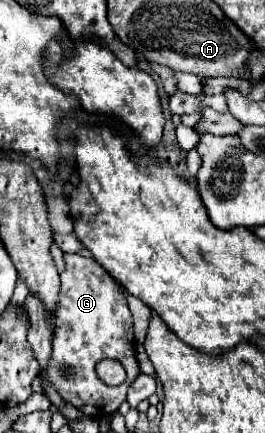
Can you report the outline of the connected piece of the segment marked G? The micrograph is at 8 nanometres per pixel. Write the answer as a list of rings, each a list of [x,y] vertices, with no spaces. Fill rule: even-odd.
[[[64,254],[64,260],[66,260],[66,270],[60,274],[62,288],[60,288],[60,300],[58,300],[58,308],[56,308],[56,330],[54,330],[54,342],[52,342],[52,360],[48,364],[46,378],[58,388],[58,394],[66,402],[70,402],[78,410],[82,410],[86,416],[110,416],[126,400],[126,390],[128,390],[130,382],[140,374],[140,368],[138,368],[138,362],[136,362],[136,356],[134,356],[132,314],[128,310],[126,298],[118,290],[118,284],[90,256]],[[102,358],[120,360],[122,366],[126,368],[128,376],[120,386],[110,388],[96,376],[94,366]]]

